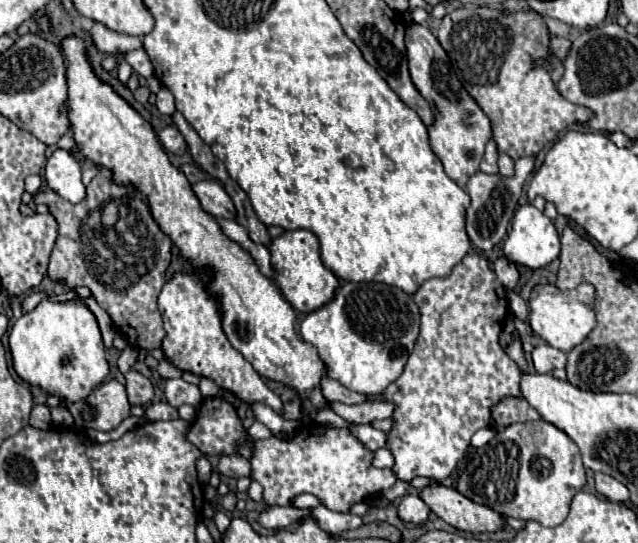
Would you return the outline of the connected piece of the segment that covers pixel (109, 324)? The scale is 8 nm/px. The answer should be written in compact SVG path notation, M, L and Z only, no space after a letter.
M87 299L87 305L89 309L93 311L93 315L97 317L97 323L101 327L101 333L103 333L103 341L105 341L105 347L111 349L113 347L113 337L115 337L115 327L113 327L113 321L111 317L97 305L95 299Z

